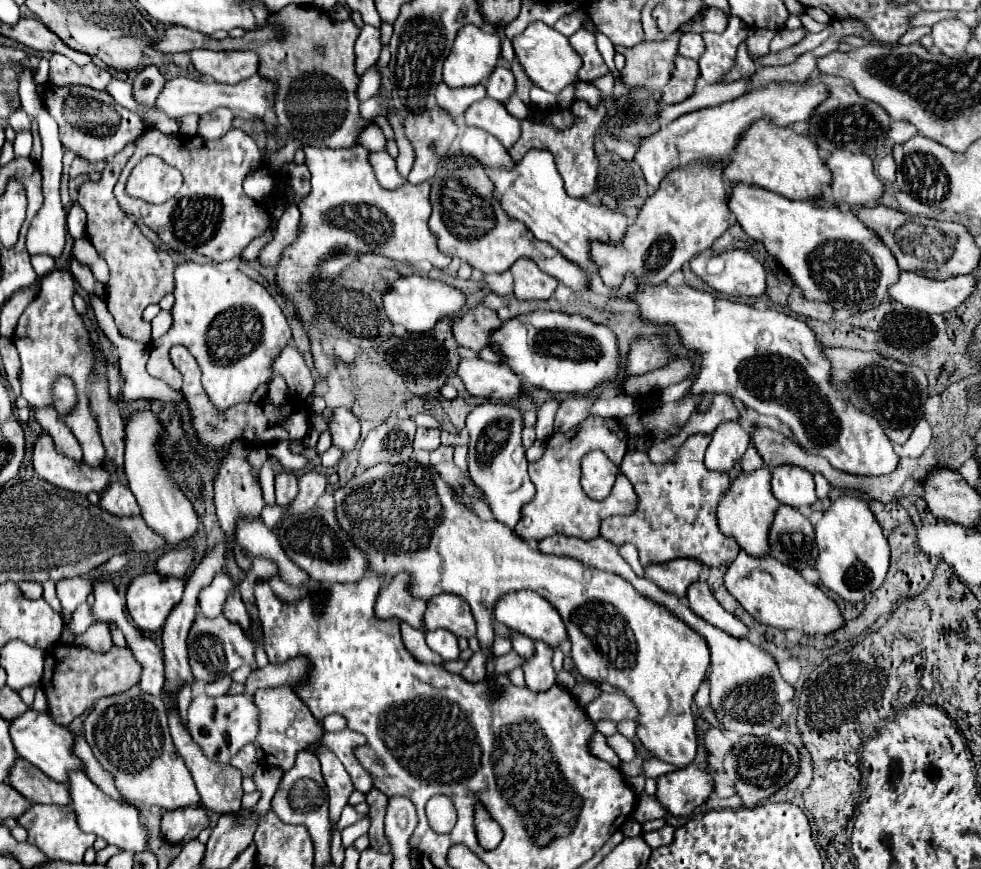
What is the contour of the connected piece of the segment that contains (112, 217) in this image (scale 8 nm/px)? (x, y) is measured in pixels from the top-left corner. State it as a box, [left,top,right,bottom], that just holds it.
[78,144,174,342]

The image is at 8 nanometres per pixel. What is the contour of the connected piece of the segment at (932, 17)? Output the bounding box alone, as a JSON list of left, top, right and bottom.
[912,10,956,26]

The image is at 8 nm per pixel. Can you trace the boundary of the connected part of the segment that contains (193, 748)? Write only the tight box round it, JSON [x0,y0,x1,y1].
[170,712,242,814]

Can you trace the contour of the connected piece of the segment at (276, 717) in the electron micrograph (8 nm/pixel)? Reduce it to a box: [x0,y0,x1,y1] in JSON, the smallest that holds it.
[254,686,324,770]

